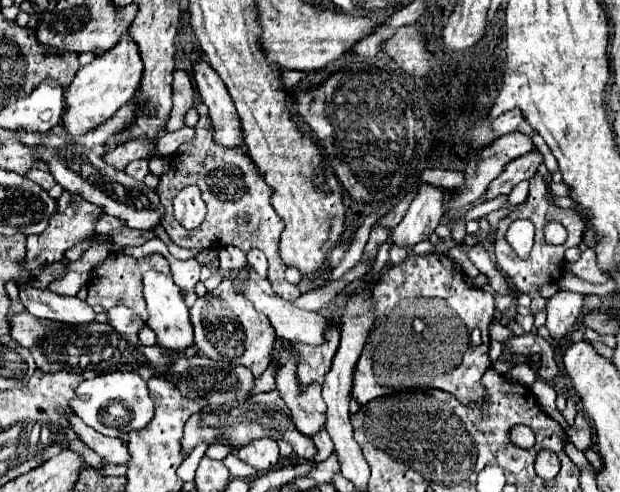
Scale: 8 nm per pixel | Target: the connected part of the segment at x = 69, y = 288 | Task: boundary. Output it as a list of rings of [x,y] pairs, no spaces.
[[[67,273],[63,280],[56,280],[47,289],[61,296],[76,296],[83,285],[80,273]]]

